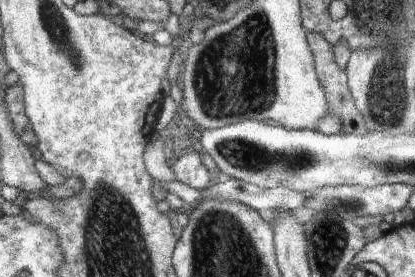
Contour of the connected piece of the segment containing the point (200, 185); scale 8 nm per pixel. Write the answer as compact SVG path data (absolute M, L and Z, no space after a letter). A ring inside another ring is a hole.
M200 151L189 152L182 155L171 166L175 180L187 184L195 190L205 190L211 182L209 170L203 164Z

